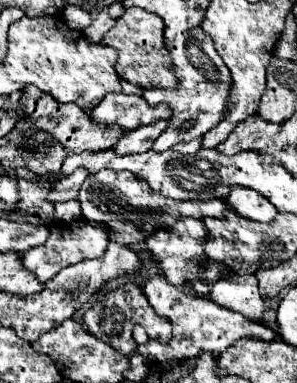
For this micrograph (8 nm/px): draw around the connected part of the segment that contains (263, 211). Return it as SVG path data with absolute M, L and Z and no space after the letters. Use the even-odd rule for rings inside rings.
M234 187L232 193L226 197L226 201L236 209L238 215L242 215L246 219L262 221L262 223L272 221L274 215L278 213L274 209L274 205L270 205L270 201L266 201L266 197L262 197L260 193L252 191L252 189Z

